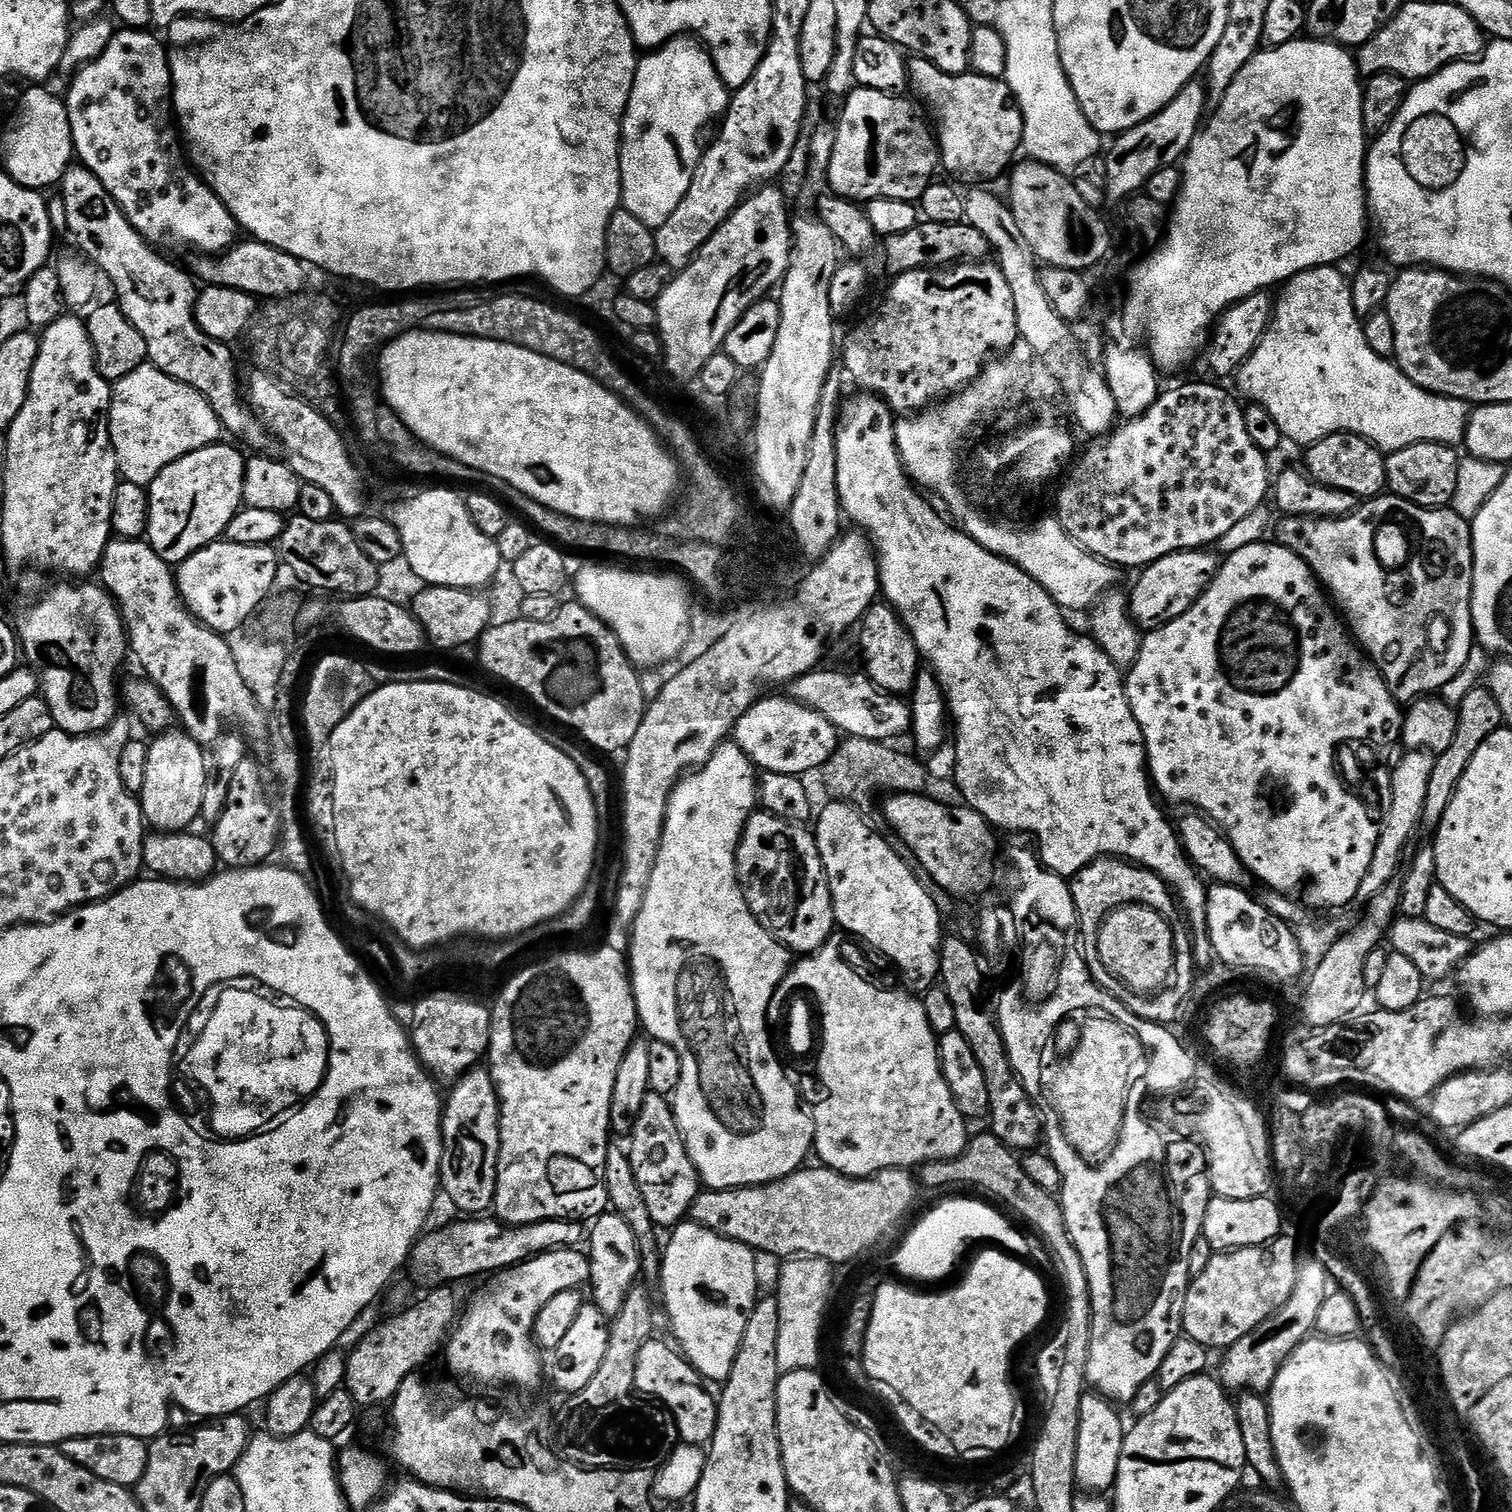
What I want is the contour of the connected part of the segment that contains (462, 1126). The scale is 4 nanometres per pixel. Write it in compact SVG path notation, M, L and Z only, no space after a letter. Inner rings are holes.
M477 1066L471 1068L458 1083L447 1093L444 1105L444 1121L442 1122L442 1134L444 1135L444 1149L442 1150L442 1166L440 1167L440 1187L443 1195L448 1195L448 1200L460 1211L460 1214L484 1214L496 1203L496 1179L498 1178L498 1154L500 1153L500 1099L496 1093L496 1087L492 1081L491 1071L487 1067Z

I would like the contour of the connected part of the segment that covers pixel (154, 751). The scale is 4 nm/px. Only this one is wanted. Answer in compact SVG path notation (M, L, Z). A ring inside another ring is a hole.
M183 730L172 731L157 735L149 743L146 786L138 793L145 821L158 832L183 832L200 820L202 793L206 790L210 767L205 749L194 737Z

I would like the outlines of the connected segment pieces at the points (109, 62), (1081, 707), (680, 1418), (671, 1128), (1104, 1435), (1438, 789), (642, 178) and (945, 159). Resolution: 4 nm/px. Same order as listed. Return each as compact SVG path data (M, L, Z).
M124 28L104 45L102 54L71 77L66 103L73 146L79 163L92 171L102 186L116 199L124 216L153 245L163 240L189 244L200 254L219 254L237 243L238 225L230 210L203 179L190 167L174 123L172 75L165 41L151 36L151 31Z
M875 394L856 395L860 396L854 397L849 404L847 401L843 405L836 430L840 506L847 519L849 516L856 523L853 525L867 535L873 548L876 549L876 559L879 561L880 569L880 592L883 599L891 604L908 627L916 643L916 649L926 661L927 667L936 673L938 682L942 686L944 701L948 704L948 715L954 725L954 745L957 750L954 779L958 790L962 790L964 804L987 820L993 829L1001 828L1004 832L1025 832L1026 835L1033 836L1036 839L1035 847L1038 849L1040 863L1059 876L1065 878L1077 876L1087 864L1093 864L1095 860L1105 858L1119 858L1127 860L1130 864L1139 864L1142 868L1149 868L1174 889L1179 907L1186 913L1187 923L1188 920L1192 923L1190 931L1194 937L1194 955L1197 965L1212 964L1214 953L1206 922L1208 888L1201 873L1184 853L1175 827L1170 820L1168 824L1163 810L1156 805L1157 797L1154 795L1150 773L1147 769L1148 752L1144 748L1144 735L1128 705L1128 690L1121 669L1117 668L1114 662L1110 662L1110 658L1098 647L1091 635L1079 636L1064 621L1065 609L1058 607L1054 598L1050 598L1050 594L1046 594L1046 590L1042 590L1042 586L1038 586L1038 582L1034 582L1030 574L1026 574L1009 560L1003 560L1000 556L995 556L989 550L983 549L972 537L961 532L955 523L949 522L943 515L940 517L936 513L935 506L927 500L929 497L912 483L912 479L904 468L904 463L900 461L900 451L896 445L897 417L892 409L888 407L885 400Z
M653 1338L638 1350L634 1366L634 1388L644 1396L661 1400L663 1407L671 1412L676 1422L680 1440L686 1444L707 1446L712 1443L712 1435L718 1422L718 1400L707 1392L705 1381L696 1373L695 1368L684 1359L667 1339Z
M649 1091L646 1102L642 1102L642 1114L638 1114L638 1122L632 1127L630 1139L634 1178L638 1178L638 1190L642 1190L642 1199L650 1210L650 1218L657 1229L671 1230L691 1213L692 1203L702 1191L702 1185L678 1130L669 1097Z
M1086 1394L1078 1406L1078 1454L1074 1458L1076 1483L1085 1493L1104 1494L1116 1483L1118 1458L1122 1458L1122 1442L1126 1424L1120 1421L1121 1409L1099 1394Z
M1478 686L1462 698L1456 713L1456 733L1454 742L1446 746L1444 752L1436 756L1436 765L1430 778L1430 787L1426 794L1426 806L1422 808L1420 828L1435 830L1442 822L1442 814L1446 814L1446 806L1450 806L1450 798L1454 798L1454 790L1458 790L1458 782L1462 782L1462 774L1466 774L1466 766L1470 766L1474 754L1478 754L1478 746L1490 738L1504 724L1502 710L1498 706L1498 698L1486 686Z
M678 36L639 57L630 102L620 128L620 199L623 211L634 214L638 222L653 230L660 228L666 218L674 214L678 202L682 202L682 198L686 198L686 190L690 190L694 170L700 161L700 131L711 120L719 121L723 117L728 110L729 99L730 89L722 82L712 55L695 38Z
M912 58L908 60L908 82L911 91L916 91L915 99L921 105L928 104L927 115L934 125L940 163L943 171L953 176L949 176L953 181L967 186L984 186L989 183L987 180L996 180L1004 171L1004 175L1009 171L1010 165L1017 159L1016 151L1019 153L1024 143L1024 119L1007 80L986 78L971 70L960 76L946 74L928 60Z

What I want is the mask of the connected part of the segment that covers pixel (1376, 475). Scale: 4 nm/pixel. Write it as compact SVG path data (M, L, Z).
M1339 432L1322 438L1317 444L1307 449L1303 467L1307 475L1325 488L1337 488L1340 492L1349 492L1357 498L1375 498L1387 489L1386 456L1368 440L1349 432Z

